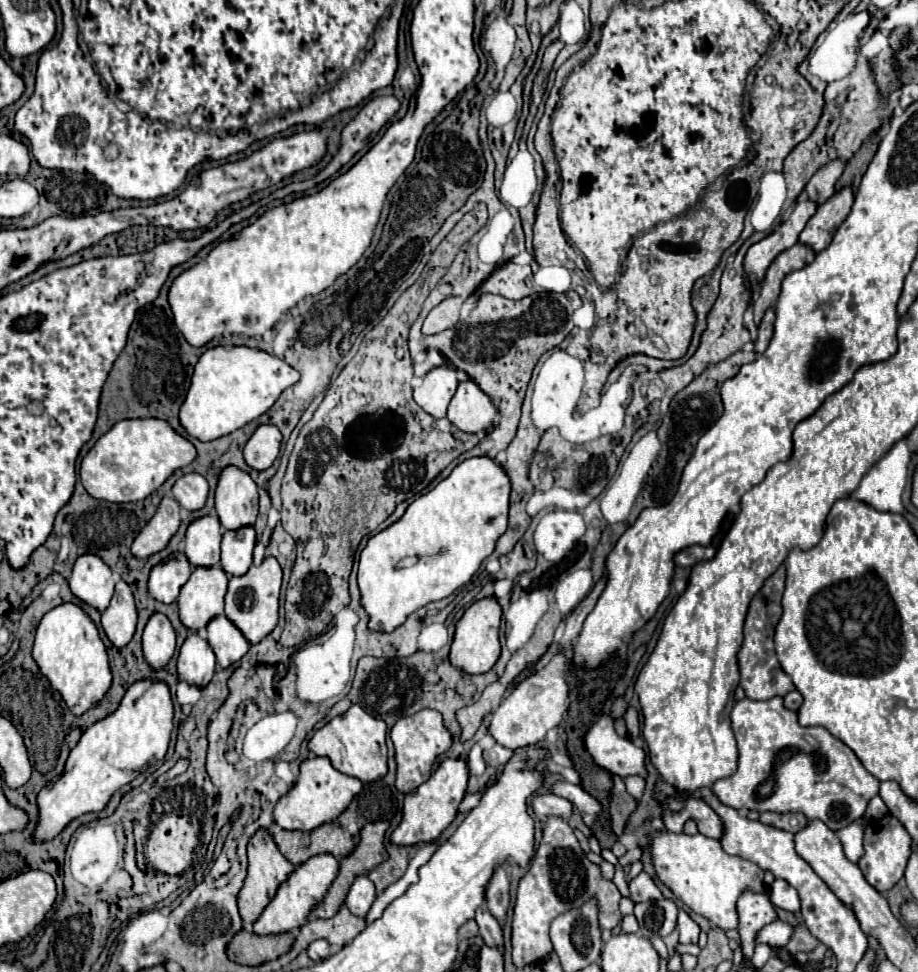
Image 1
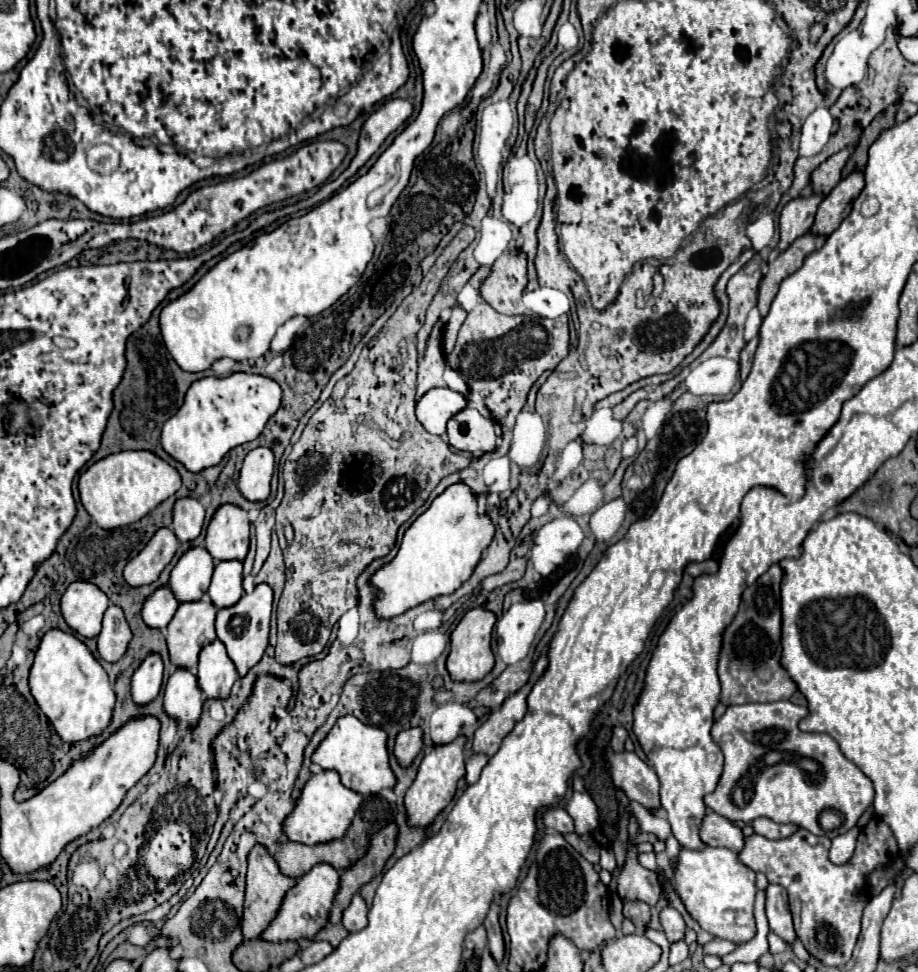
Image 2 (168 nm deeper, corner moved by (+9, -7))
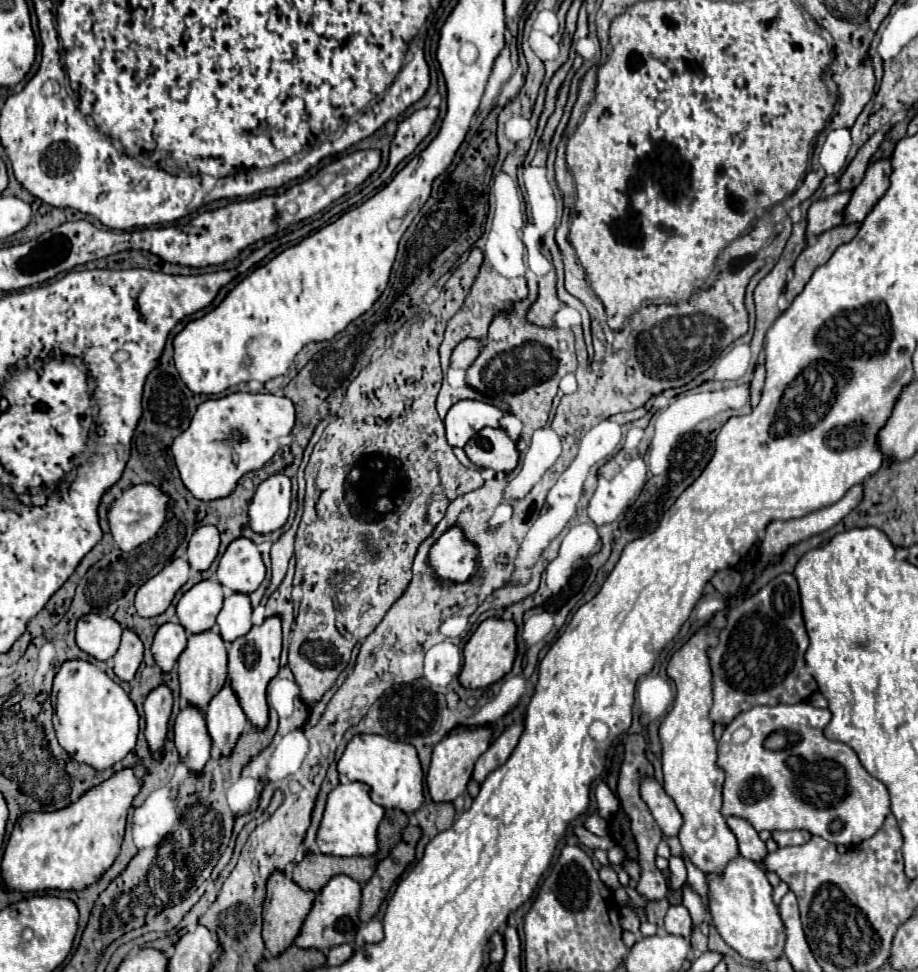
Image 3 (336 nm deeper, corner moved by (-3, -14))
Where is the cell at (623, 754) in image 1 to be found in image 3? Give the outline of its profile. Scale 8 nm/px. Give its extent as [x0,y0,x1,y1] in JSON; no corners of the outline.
[640,775,682,837]

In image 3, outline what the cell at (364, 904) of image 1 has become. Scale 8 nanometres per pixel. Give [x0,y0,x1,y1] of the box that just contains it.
[356,919,384,947]

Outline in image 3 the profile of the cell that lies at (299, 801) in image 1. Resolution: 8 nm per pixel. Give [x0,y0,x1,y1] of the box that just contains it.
[316,781,384,857]

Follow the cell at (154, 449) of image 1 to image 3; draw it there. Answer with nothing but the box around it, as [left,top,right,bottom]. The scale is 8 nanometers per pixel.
[108,483,172,551]

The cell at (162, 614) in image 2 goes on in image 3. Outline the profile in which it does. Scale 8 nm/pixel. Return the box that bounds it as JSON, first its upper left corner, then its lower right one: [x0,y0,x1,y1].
[152,621,186,671]

